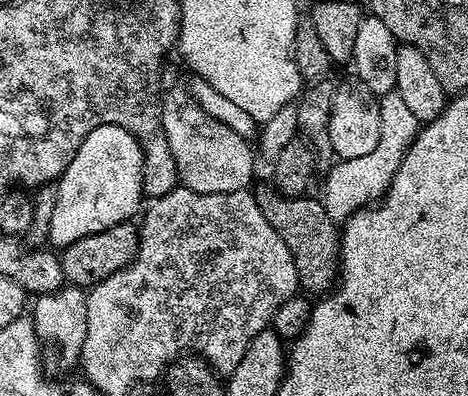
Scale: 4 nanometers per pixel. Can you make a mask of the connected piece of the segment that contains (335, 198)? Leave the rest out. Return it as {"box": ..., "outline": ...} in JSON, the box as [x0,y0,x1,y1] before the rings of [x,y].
{"box":[320,91,420,224],"outline":[[[396,91],[379,97],[380,134],[372,152],[359,158],[350,158],[333,163],[326,172],[324,190],[320,192],[321,202],[332,221],[340,224],[349,214],[361,210],[367,205],[374,204],[384,197],[393,177],[404,159],[405,153],[412,146],[420,131],[419,120],[405,105],[400,94]]]}

